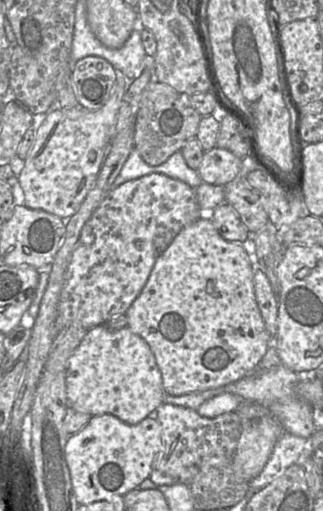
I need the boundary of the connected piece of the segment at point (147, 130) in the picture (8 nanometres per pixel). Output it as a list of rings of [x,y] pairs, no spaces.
[[[151,80],[144,88],[134,122],[134,149],[150,166],[164,163],[173,153],[180,151],[186,142],[196,138],[202,116],[185,93],[157,80]]]

